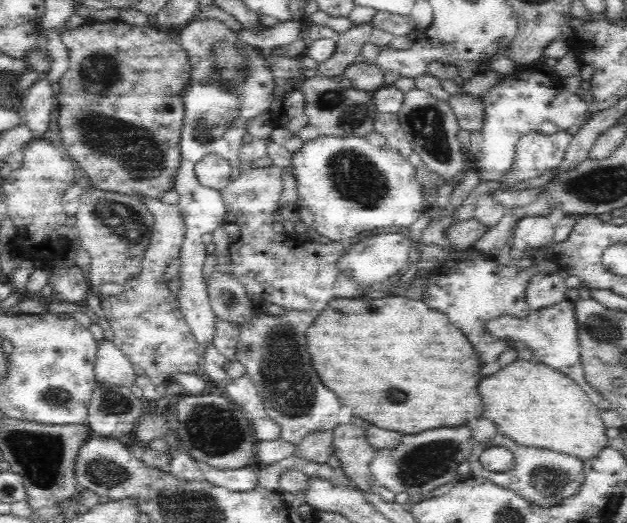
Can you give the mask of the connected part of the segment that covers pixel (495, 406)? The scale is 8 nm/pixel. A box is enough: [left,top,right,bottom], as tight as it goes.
[479,360,607,464]

